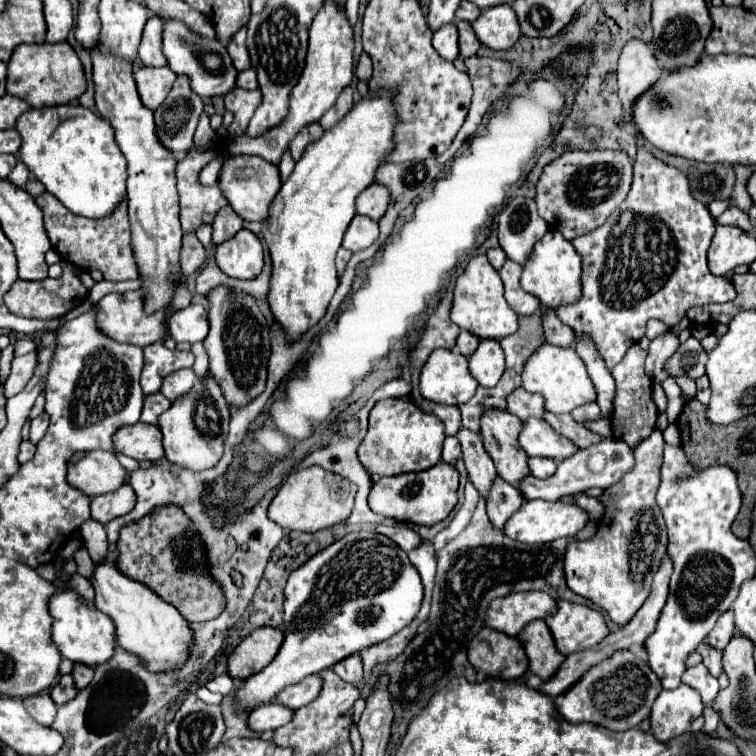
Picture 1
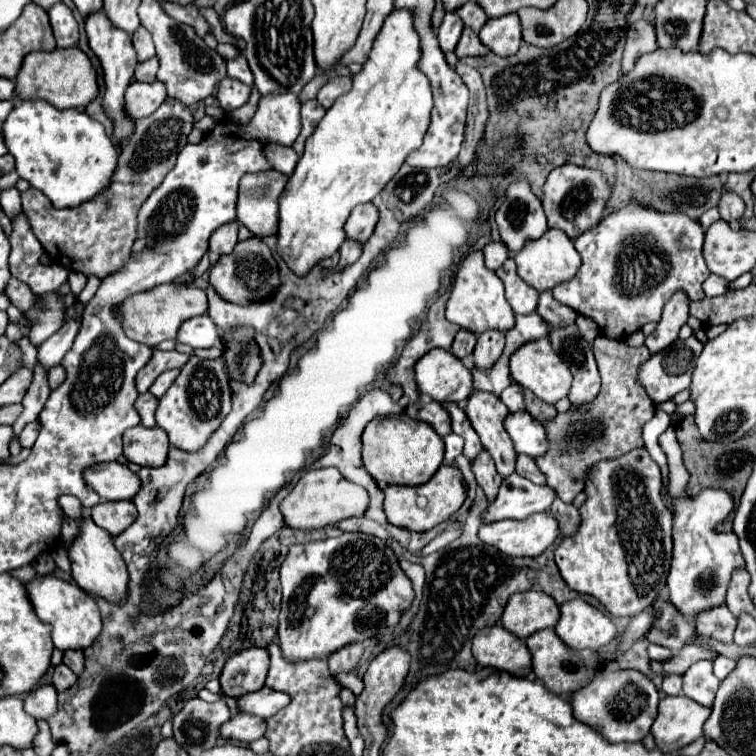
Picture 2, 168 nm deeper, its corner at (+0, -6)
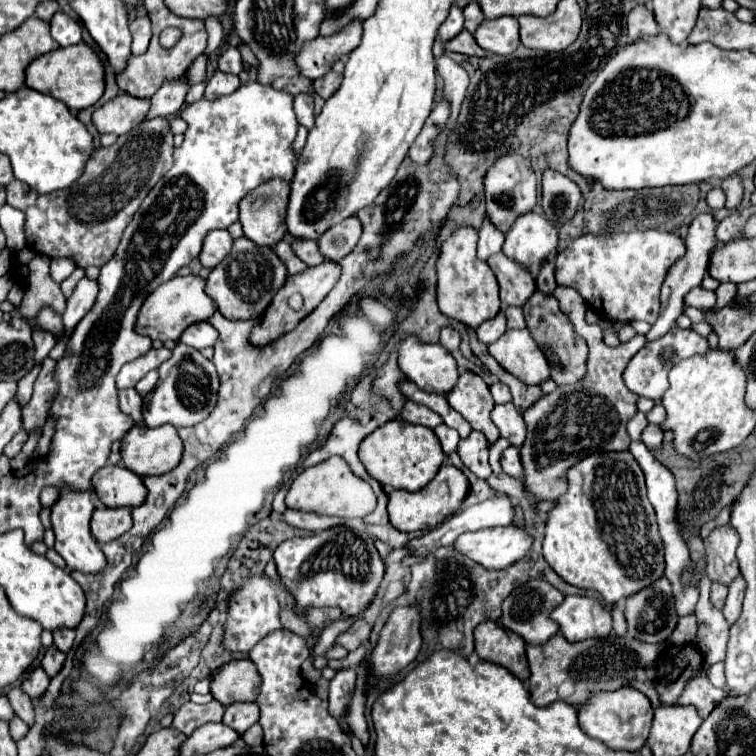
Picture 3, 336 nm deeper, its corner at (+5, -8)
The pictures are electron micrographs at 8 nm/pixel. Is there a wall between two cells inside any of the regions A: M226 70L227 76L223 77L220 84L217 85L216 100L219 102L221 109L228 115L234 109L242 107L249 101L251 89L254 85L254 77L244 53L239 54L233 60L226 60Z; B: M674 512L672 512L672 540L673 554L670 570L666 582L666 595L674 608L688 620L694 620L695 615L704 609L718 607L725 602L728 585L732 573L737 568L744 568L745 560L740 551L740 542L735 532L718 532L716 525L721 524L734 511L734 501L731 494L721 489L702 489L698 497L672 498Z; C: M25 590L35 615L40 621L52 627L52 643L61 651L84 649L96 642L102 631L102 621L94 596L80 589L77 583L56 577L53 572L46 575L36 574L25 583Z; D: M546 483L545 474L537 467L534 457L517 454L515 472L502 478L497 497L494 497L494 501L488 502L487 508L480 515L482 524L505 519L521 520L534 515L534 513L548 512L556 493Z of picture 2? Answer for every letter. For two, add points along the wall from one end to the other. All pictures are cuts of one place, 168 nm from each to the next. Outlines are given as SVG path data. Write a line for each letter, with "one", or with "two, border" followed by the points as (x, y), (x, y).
A: two, border (227, 76), (232, 76), (251, 87)
B: one
C: one
D: two, border (515, 472), (533, 483), (545, 484)

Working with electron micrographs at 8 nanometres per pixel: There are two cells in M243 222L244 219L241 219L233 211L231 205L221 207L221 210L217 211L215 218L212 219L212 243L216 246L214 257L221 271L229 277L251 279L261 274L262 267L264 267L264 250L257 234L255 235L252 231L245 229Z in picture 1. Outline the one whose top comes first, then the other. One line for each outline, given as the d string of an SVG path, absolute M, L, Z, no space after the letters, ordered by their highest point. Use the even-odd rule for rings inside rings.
M225 205L221 207L220 211L217 211L215 218L212 219L212 243L220 245L227 239L234 238L234 235L239 232L241 228L244 228L244 219L241 219L231 205Z
M241 228L234 238L216 245L214 257L218 267L229 277L237 279L256 278L261 274L264 250L257 234Z

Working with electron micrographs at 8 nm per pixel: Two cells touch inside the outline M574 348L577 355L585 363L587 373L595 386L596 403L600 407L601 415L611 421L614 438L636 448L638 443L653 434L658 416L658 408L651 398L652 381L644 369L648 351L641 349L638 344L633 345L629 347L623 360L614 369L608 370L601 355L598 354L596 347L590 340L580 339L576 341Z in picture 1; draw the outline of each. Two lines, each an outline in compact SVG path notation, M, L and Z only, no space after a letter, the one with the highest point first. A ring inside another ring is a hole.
M580 339L574 344L575 352L581 357L587 373L597 393L597 405L605 419L611 419L614 411L616 385L611 370L606 368L601 355L588 339Z
M638 344L633 345L629 347L623 360L611 370L616 385L614 411L610 419L611 427L613 427L612 433L615 439L634 448L653 434L658 416L658 408L651 398L652 381L644 369L647 352Z

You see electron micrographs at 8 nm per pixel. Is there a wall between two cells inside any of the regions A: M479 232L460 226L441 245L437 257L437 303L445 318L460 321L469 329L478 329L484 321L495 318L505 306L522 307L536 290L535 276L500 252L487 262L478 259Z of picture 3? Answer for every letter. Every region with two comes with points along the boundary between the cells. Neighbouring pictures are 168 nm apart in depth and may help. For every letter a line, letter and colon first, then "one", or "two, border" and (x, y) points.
A: two, border (487, 262), (486, 264), (497, 281), (498, 296), (504, 306)

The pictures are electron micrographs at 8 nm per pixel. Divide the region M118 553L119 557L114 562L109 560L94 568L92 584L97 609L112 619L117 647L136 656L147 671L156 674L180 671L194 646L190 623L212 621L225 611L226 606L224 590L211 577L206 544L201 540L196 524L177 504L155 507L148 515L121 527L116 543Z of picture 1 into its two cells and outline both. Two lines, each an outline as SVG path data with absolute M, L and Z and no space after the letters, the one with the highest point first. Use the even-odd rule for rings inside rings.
M167 503L158 506L148 515L141 519L126 523L119 530L119 538L116 543L116 554L119 553L114 562L121 574L129 579L145 584L159 595L166 603L171 603L177 611L190 623L212 621L225 611L226 597L221 586L211 577L210 566L207 565L206 544L198 534L197 526L192 519L185 514L181 506Z
M111 560L95 566L92 584L97 609L108 615L115 625L118 648L136 656L151 673L177 672L184 667L193 650L194 634L190 622L177 608L163 601L145 584L125 577Z

